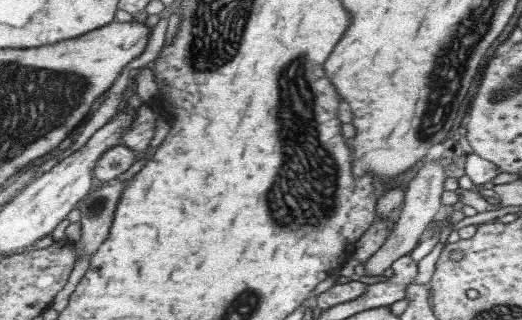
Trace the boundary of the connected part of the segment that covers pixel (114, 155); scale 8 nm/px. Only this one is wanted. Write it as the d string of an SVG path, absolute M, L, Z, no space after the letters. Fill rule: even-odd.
M121 144L108 148L93 167L94 175L99 180L114 182L114 179L123 174L136 162L138 152Z

